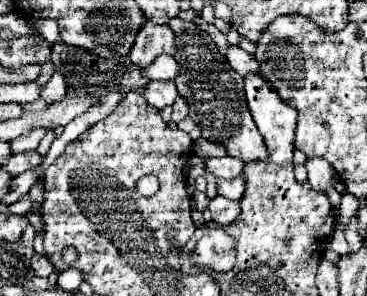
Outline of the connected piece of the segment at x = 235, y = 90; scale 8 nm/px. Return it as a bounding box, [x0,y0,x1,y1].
[170,18,266,162]

